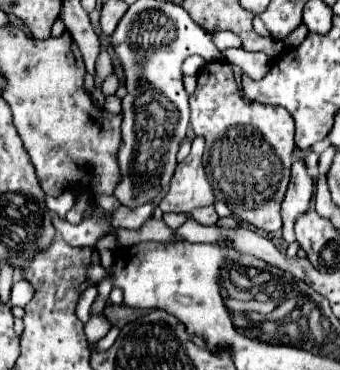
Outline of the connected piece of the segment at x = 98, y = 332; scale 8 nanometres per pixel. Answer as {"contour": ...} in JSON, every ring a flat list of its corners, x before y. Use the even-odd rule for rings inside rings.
{"contour":[[92,315,90,321,84,325,84,333,86,333,86,339,88,339,88,345,90,349,94,349,94,345,108,333,110,329,110,323,106,321,104,315]]}

